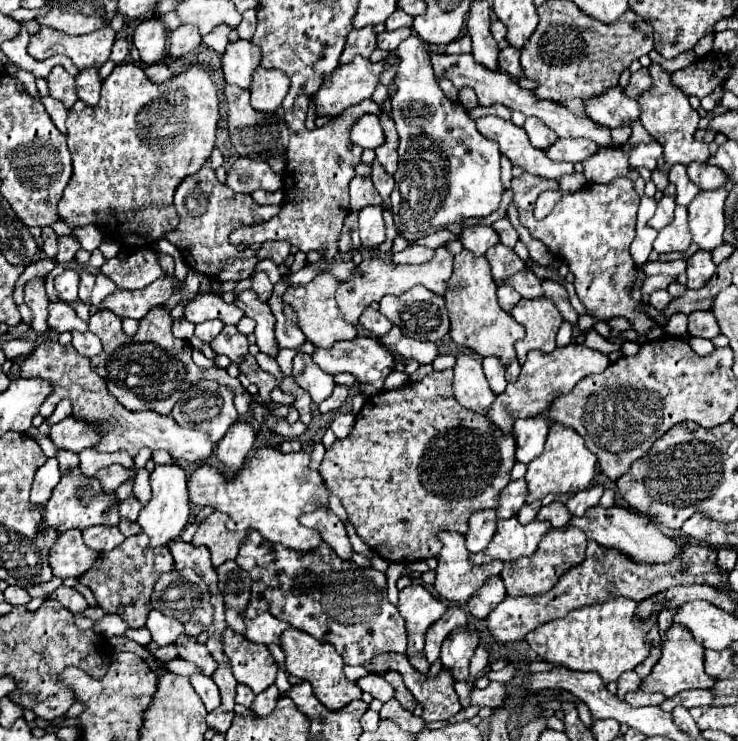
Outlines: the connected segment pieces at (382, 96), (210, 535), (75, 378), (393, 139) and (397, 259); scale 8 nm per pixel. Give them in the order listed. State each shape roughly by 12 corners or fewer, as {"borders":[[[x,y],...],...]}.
{"borders":[[[379,84],[372,99],[382,104],[383,112],[391,114],[387,86]],[[213,512],[193,536],[209,548],[213,566],[237,558],[249,532],[225,528],[227,514]],[[39,342],[19,364],[99,432],[97,452],[167,450],[197,462],[215,446],[171,416],[119,406],[71,344]],[[381,114],[385,142],[375,148],[377,162],[385,172],[397,170],[395,122],[391,116]],[[413,244],[391,254],[393,264],[423,264],[431,260],[431,248]]]}

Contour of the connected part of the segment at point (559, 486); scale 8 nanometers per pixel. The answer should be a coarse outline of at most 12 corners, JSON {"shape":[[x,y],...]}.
{"shape":[[563,424],[527,464],[527,502],[575,494],[595,476],[595,454]]}

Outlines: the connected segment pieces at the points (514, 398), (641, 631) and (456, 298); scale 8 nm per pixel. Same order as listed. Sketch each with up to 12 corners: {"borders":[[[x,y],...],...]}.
{"borders":[[[571,342],[531,350],[515,382],[495,398],[489,418],[509,432],[609,356]],[[609,594],[535,628],[547,662],[607,684],[649,654],[657,612]],[[455,256],[449,334],[479,356],[515,358],[523,326],[497,302],[485,256]]]}

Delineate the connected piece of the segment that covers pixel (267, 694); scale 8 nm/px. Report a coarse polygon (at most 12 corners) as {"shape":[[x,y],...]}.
{"shape":[[275,684],[257,694],[253,712],[271,714],[279,694]]}

